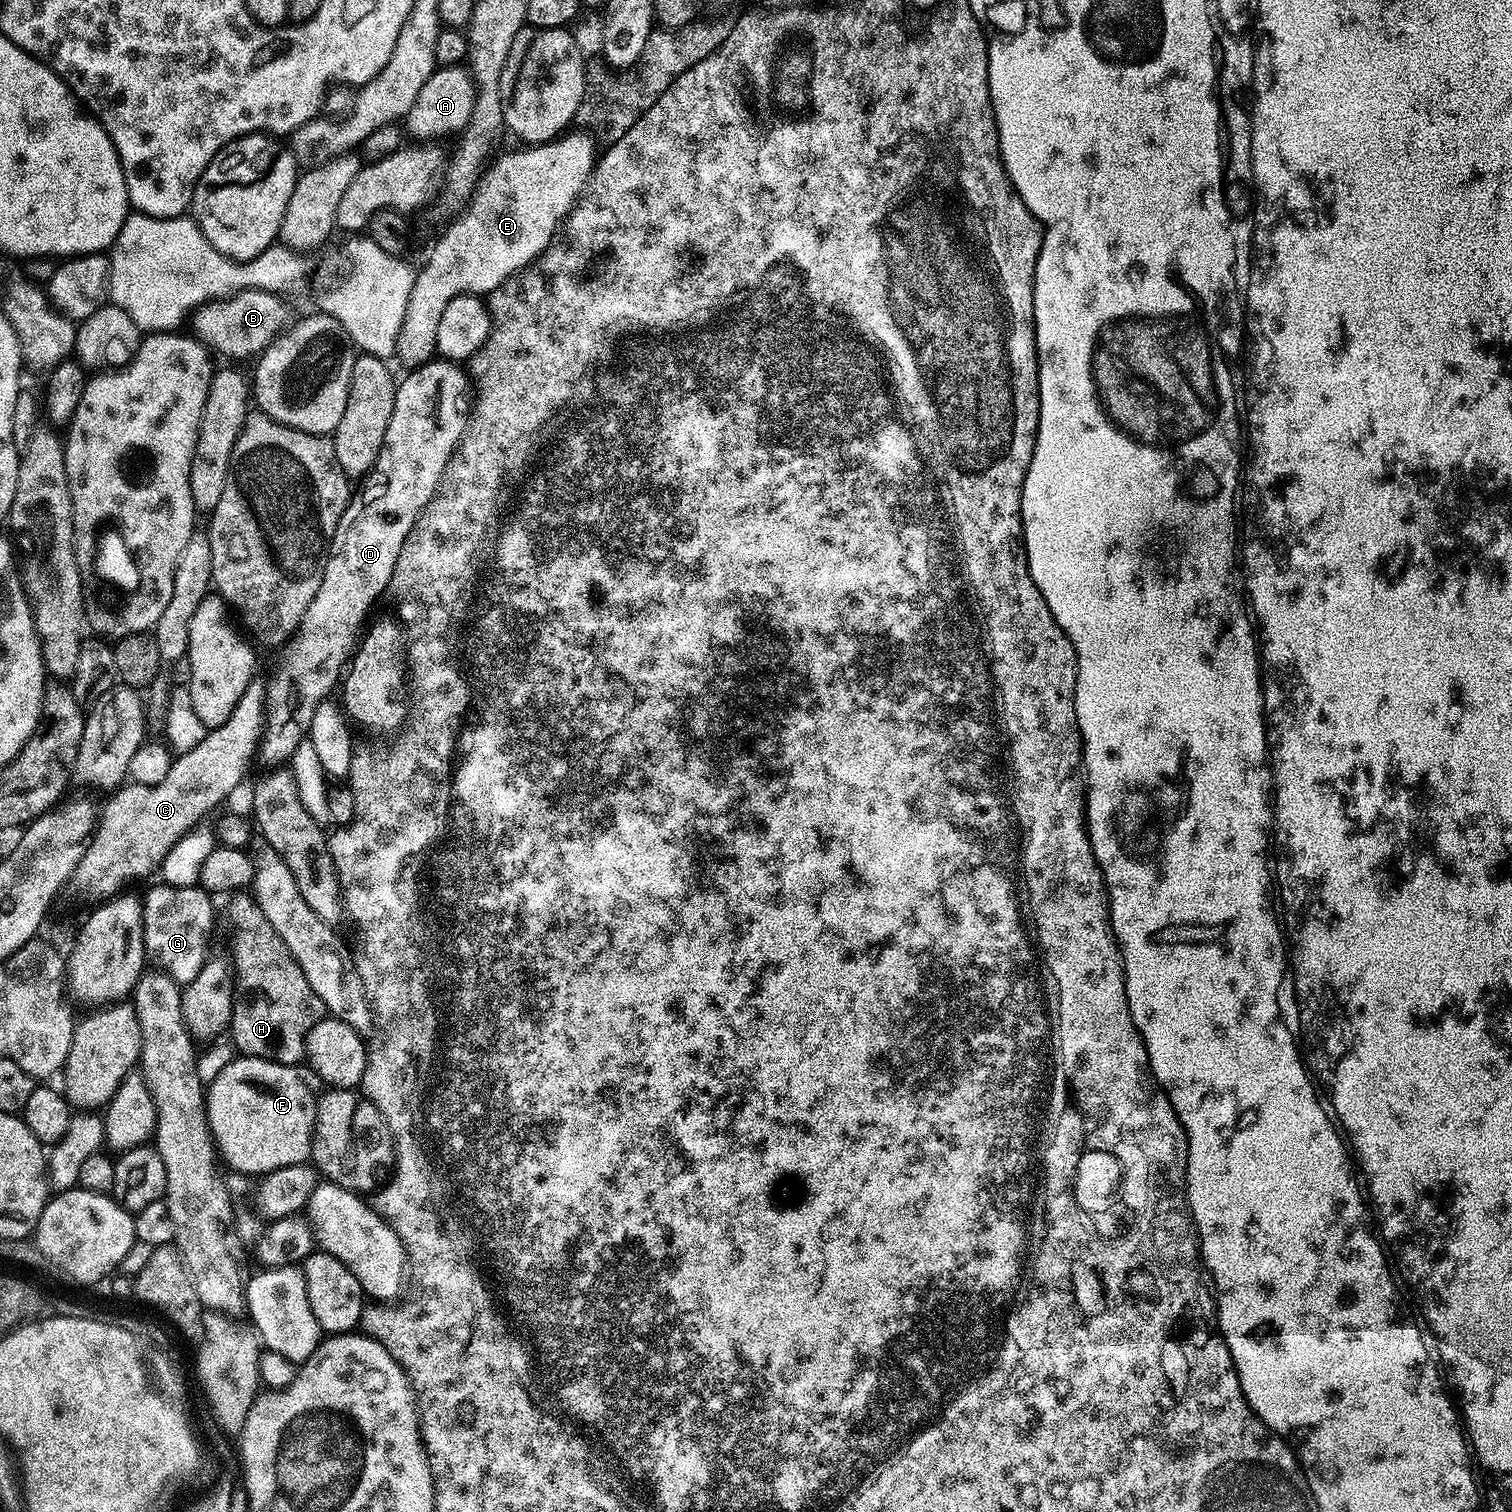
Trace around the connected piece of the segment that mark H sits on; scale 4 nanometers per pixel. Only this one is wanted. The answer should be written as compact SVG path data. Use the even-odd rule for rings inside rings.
M236 894L229 900L232 900L228 904L228 924L232 927L230 967L234 973L230 1037L236 1043L235 1051L279 1064L299 1065L304 1060L305 1032L325 1019L322 998L310 990L306 974L302 974L290 950L286 950L286 942L278 938L278 930L262 914L256 897Z

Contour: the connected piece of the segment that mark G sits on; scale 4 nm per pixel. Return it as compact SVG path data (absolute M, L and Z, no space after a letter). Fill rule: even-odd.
M158 882L148 893L143 893L140 913L144 927L144 955L181 986L194 982L204 965L204 932L212 928L212 900L213 897L199 886L176 887L165 882Z

